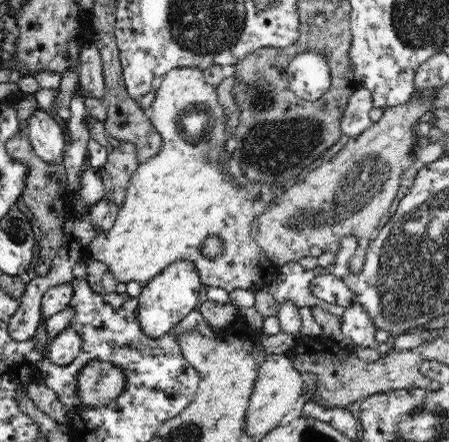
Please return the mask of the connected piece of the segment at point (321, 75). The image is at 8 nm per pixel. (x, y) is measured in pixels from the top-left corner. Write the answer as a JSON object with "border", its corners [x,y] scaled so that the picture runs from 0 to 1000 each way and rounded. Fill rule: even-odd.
{"border":[[[679,115],[641,143],[639,174],[648,206],[675,226],[702,229],[735,197],[731,138],[704,115]]]}

